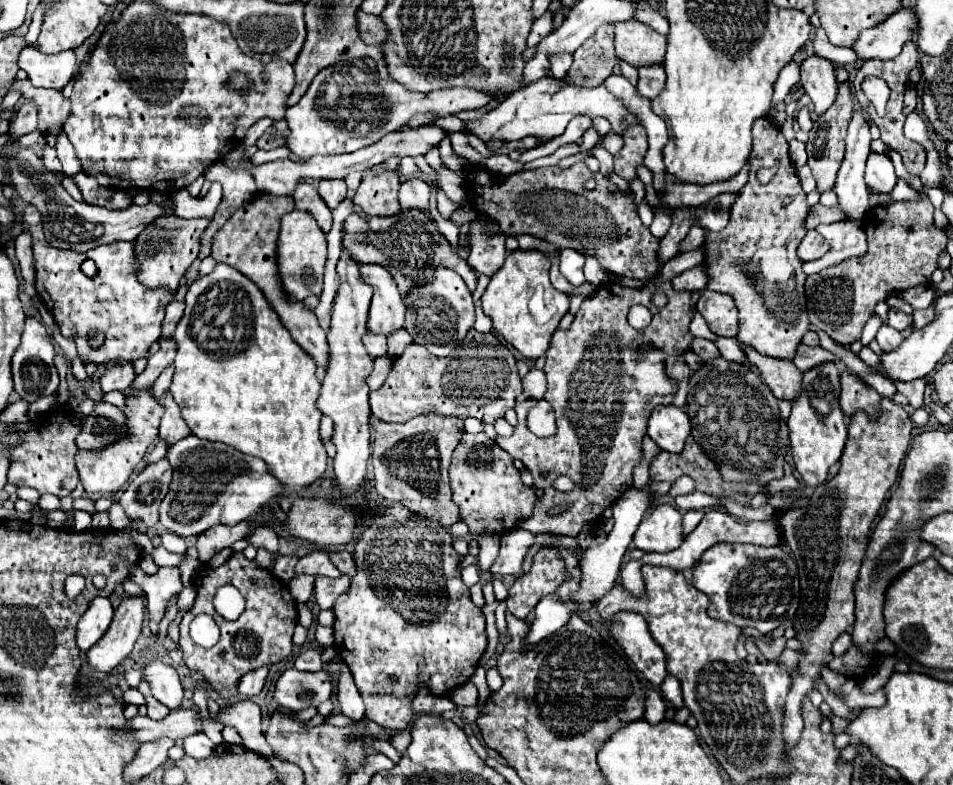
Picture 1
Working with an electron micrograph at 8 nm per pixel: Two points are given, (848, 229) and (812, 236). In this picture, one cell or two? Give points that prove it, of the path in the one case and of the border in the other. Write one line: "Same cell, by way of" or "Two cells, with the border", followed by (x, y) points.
Two cells, with the border (802, 263), (818, 260), (830, 250), (830, 247), (826, 245), (825, 239), (816, 229)

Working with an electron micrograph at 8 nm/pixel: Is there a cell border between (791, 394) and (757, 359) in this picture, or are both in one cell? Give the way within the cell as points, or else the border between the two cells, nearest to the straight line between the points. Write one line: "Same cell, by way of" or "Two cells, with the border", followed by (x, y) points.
Same cell, by way of (766, 366)

